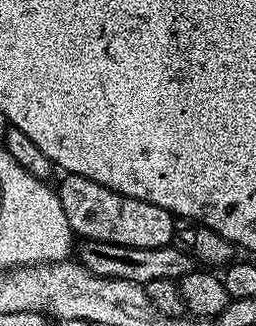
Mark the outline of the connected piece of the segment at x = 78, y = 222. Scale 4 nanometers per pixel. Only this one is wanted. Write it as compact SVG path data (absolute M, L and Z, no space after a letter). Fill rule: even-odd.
M63 174L61 178L62 180L56 183L56 190L60 197L60 209L64 209L64 217L68 217L68 225L74 230L79 240L104 241L108 245L132 245L136 249L160 249L171 246L175 242L174 221L176 217L168 209L160 209L160 205L152 205L136 197L128 197L96 181L88 181L88 177Z

